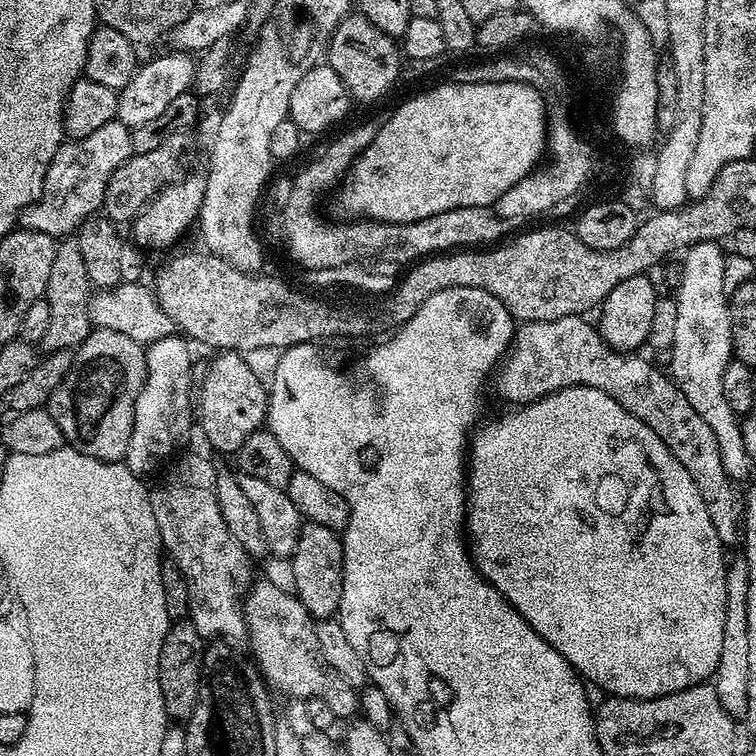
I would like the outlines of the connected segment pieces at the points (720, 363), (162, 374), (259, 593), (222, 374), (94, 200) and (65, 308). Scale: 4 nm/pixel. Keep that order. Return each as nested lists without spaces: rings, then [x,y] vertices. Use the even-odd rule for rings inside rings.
[[[704,240],[694,244],[683,253],[684,265],[680,268],[680,285],[676,288],[676,321],[670,335],[672,356],[671,379],[680,393],[702,414],[702,422],[710,426],[718,444],[722,466],[734,482],[749,479],[750,465],[746,458],[746,446],[742,446],[738,413],[730,410],[722,394],[722,370],[733,359],[732,322],[730,300],[724,290],[726,253],[719,243]]]
[[[173,334],[161,338],[147,345],[146,355],[144,357],[144,365],[148,373],[144,375],[144,389],[138,394],[138,402],[134,410],[134,426],[132,427],[132,437],[130,438],[130,446],[128,447],[128,455],[126,457],[126,467],[132,471],[133,476],[141,478],[147,477],[146,474],[155,466],[159,460],[164,460],[180,443],[184,440],[184,435],[188,432],[188,427],[194,424],[194,400],[188,397],[188,390],[192,385],[192,367],[194,363],[194,355],[188,349],[189,341],[181,338],[179,335]]]
[[[260,580],[250,588],[242,596],[246,640],[252,643],[251,659],[267,687],[299,702],[327,697],[334,676],[320,652],[313,617],[291,591],[283,592],[268,580]]]
[[[221,351],[209,366],[206,380],[198,388],[198,428],[220,452],[235,454],[250,438],[250,434],[261,431],[268,415],[269,393],[266,384],[256,377],[256,372],[247,364],[245,357],[237,351]]]
[[[117,119],[106,122],[106,126],[94,130],[94,134],[86,134],[86,138],[61,144],[48,163],[40,195],[20,212],[19,227],[53,238],[75,233],[85,220],[101,211],[110,174],[114,174],[114,170],[118,170],[133,155],[131,131]]]
[[[64,238],[57,243],[54,266],[50,266],[50,278],[46,282],[43,299],[47,300],[50,306],[50,327],[41,338],[39,347],[44,348],[45,353],[79,348],[88,333],[93,331],[94,325],[88,313],[88,271],[86,262],[82,262],[82,250],[78,250],[75,239]]]

